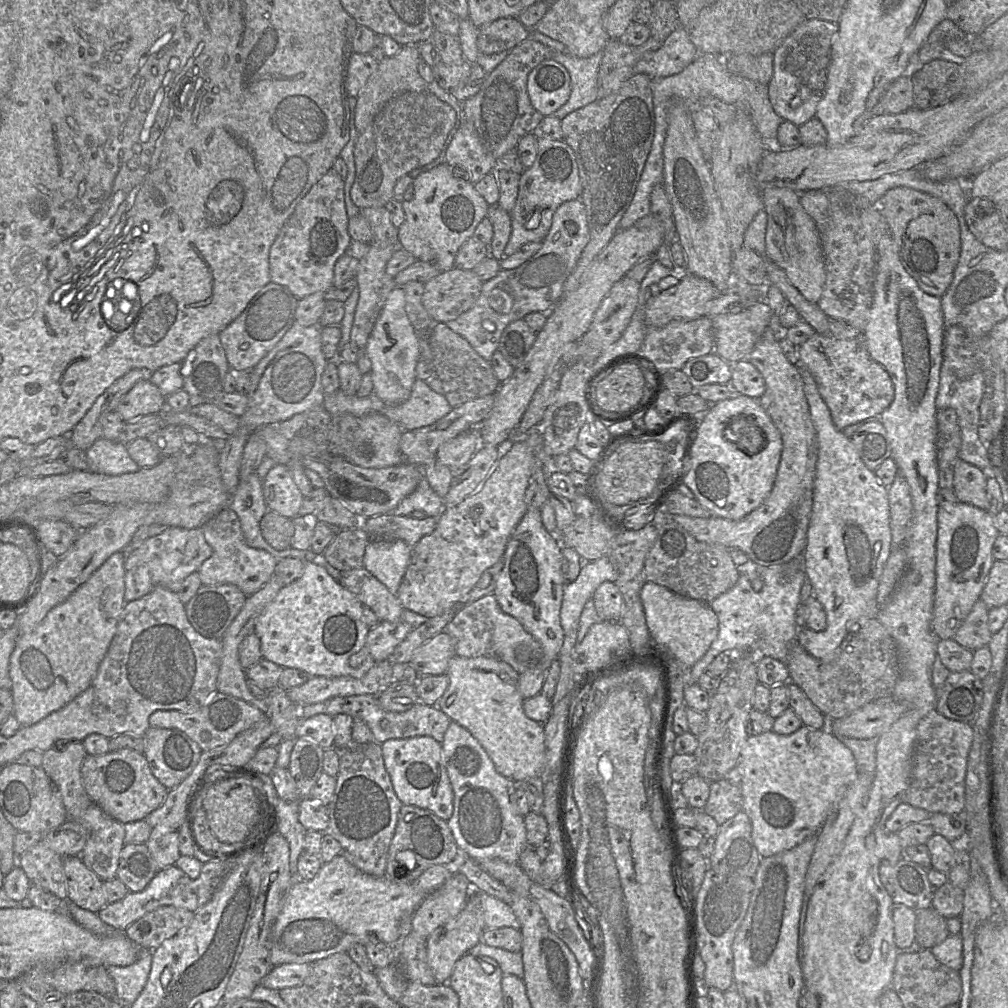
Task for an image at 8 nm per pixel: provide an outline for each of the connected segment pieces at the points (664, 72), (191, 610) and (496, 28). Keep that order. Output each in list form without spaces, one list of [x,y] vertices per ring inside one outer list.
[[[678,25],[658,50],[644,54],[644,56],[635,64],[634,73],[646,74],[651,79],[672,76],[682,72],[697,58],[697,56],[698,50],[692,43],[687,30],[683,26]]]
[[[202,585],[186,604],[193,628],[205,638],[221,639],[247,596],[235,585]]]
[[[504,17],[480,28],[477,46],[480,54],[492,55],[511,51],[529,38],[530,30],[518,18]]]

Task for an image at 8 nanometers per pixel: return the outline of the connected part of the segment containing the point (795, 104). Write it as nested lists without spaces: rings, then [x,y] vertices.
[[[806,19],[773,52],[773,76],[768,93],[774,112],[783,120],[799,127],[815,117],[824,94],[830,51],[837,30],[837,23]]]

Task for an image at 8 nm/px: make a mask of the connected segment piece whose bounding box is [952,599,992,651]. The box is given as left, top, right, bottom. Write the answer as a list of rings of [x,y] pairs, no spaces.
[[[978,599],[952,639],[971,651],[987,646],[992,636],[988,627],[988,610]]]

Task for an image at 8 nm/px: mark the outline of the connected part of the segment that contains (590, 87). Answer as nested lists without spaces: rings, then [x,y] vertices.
[[[560,52],[552,53],[551,59],[562,64],[570,75],[570,94],[567,101],[550,116],[559,119],[582,108],[598,98],[597,75],[603,52],[588,58],[579,58]]]

